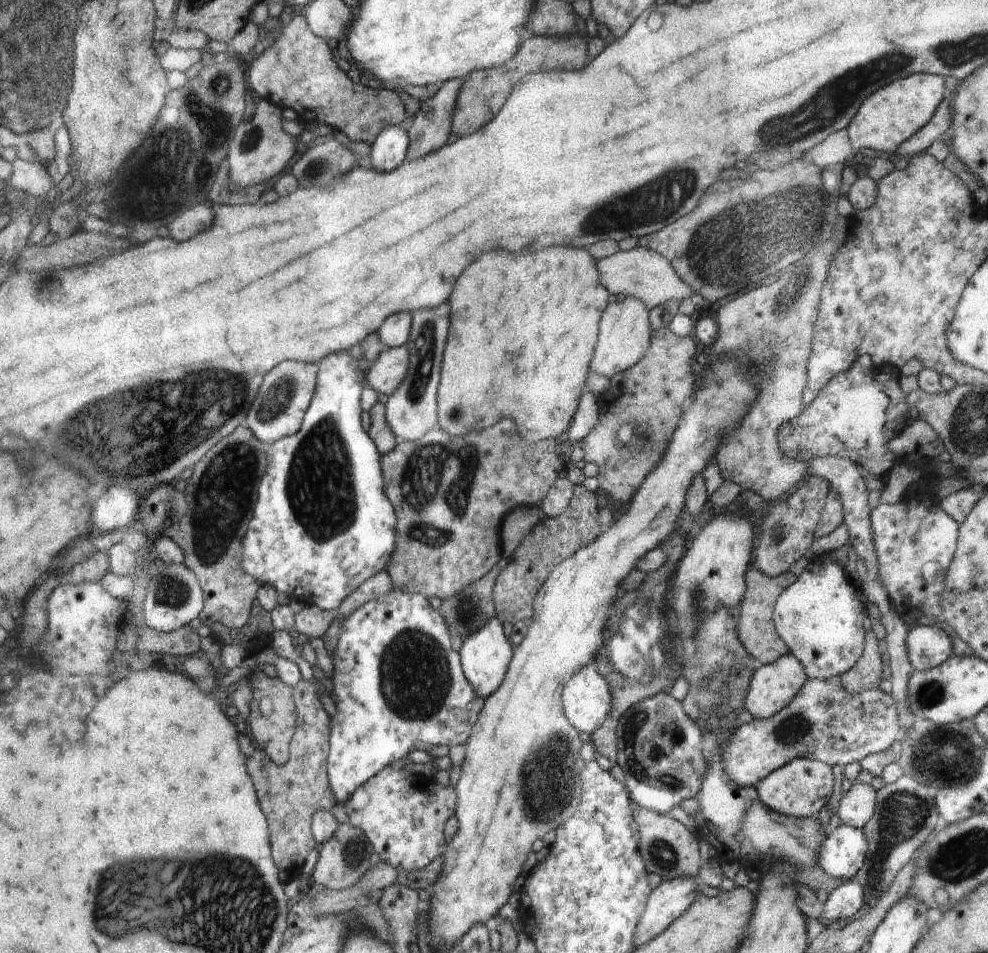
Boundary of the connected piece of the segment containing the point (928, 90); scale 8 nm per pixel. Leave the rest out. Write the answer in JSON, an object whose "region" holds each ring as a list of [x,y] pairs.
{"region":[[[914,73],[906,78],[893,81],[880,92],[874,91],[861,104],[856,118],[849,123],[847,129],[854,152],[861,147],[873,148],[878,152],[896,154],[899,146],[907,141],[915,132],[926,126],[934,116],[944,96],[944,80],[942,75],[932,73]]]}

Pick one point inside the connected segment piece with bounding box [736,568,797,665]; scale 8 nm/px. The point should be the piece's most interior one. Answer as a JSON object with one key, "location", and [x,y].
{"location":[756,627]}

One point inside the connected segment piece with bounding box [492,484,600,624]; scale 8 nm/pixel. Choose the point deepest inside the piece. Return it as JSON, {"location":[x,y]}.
{"location":[551,540]}

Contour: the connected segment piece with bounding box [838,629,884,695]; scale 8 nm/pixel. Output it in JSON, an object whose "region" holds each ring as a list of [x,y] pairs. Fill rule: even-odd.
{"region":[[[871,629],[866,631],[866,648],[856,664],[838,677],[847,693],[855,695],[868,689],[878,689],[884,679],[882,674],[882,656],[878,651],[878,640]]]}

